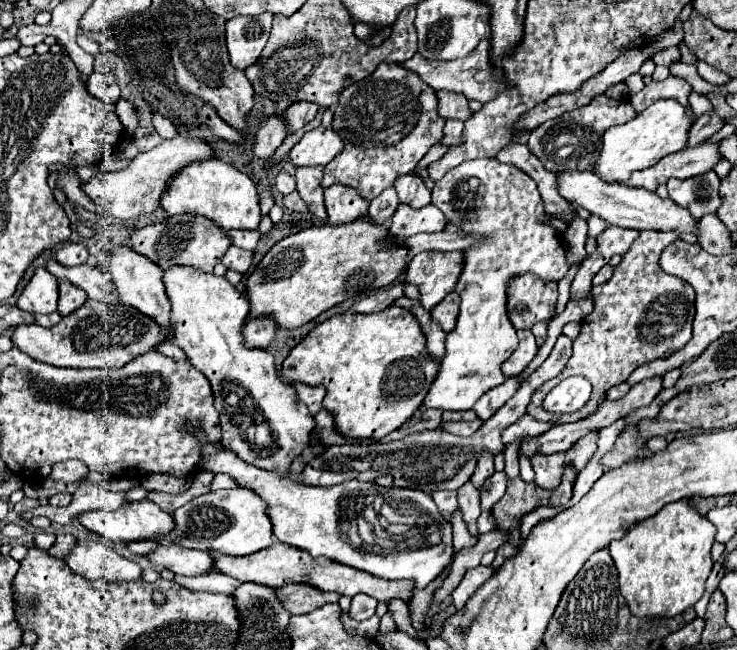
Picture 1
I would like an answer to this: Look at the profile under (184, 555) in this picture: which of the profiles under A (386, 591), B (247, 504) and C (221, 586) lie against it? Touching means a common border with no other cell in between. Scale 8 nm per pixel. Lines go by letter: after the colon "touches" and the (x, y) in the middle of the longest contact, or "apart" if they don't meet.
A: touches (214, 561)
B: touches (184, 547)
C: touches (195, 576)

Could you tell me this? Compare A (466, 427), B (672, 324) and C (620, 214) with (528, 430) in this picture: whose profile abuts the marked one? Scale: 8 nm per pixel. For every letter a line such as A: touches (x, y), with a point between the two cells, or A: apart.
A: apart
B: touches (538, 420)
C: apart

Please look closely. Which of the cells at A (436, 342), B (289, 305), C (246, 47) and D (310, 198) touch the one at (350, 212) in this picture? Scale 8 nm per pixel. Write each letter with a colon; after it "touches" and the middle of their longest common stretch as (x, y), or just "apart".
A: apart
B: touches (347, 222)
C: apart
D: touches (324, 204)

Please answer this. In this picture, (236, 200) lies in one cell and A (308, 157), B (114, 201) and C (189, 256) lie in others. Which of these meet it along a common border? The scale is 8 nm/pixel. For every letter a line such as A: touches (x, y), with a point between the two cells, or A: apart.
A: apart
B: touches (178, 170)
C: touches (201, 215)

